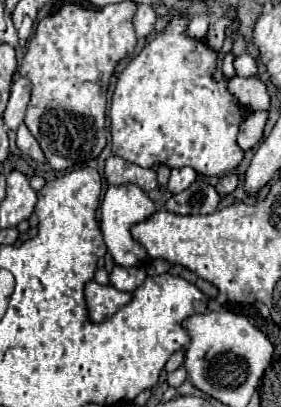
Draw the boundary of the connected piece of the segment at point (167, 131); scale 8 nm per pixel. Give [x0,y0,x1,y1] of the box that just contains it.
[109,16,249,176]

